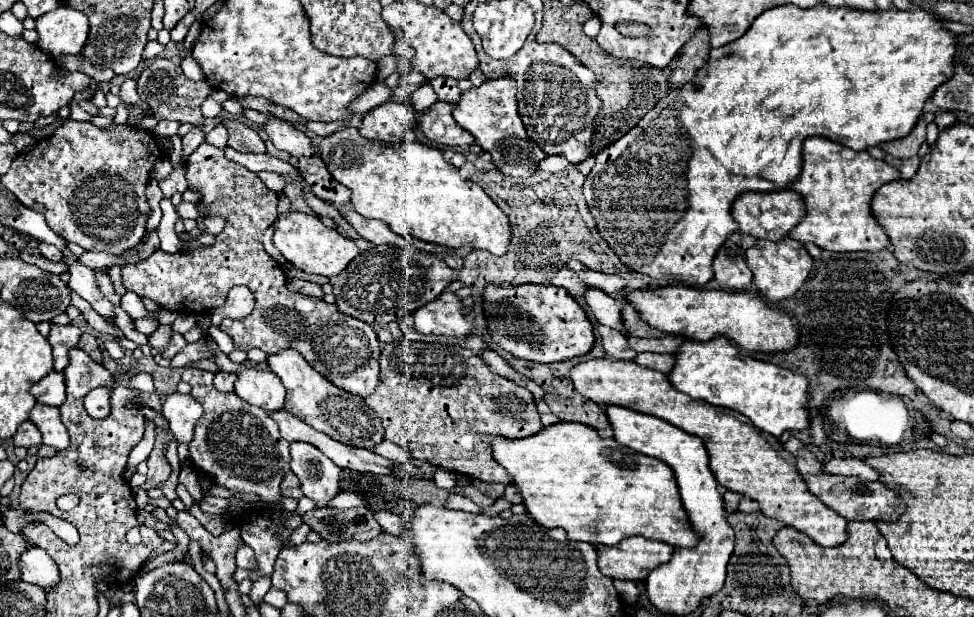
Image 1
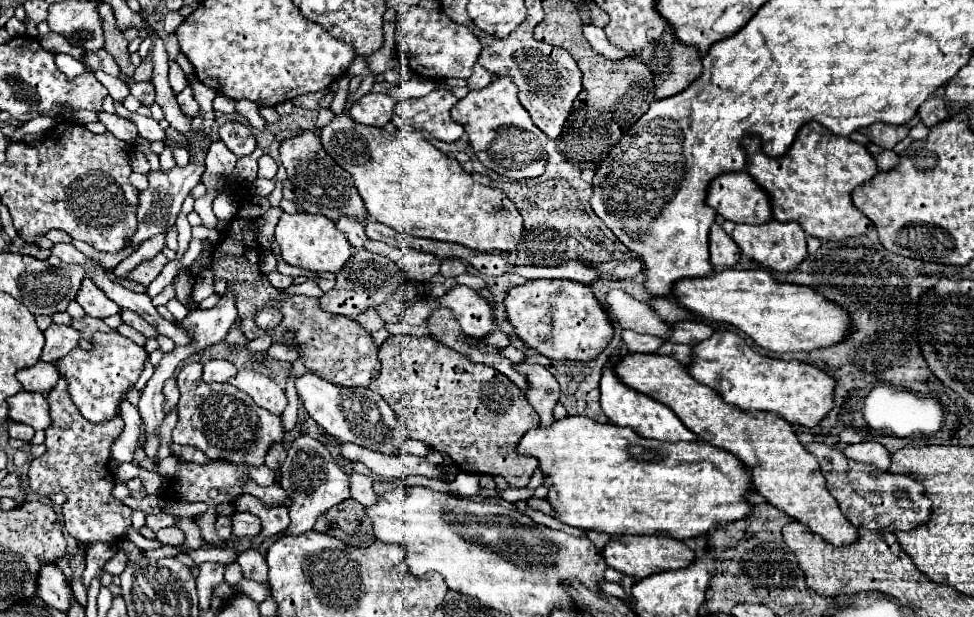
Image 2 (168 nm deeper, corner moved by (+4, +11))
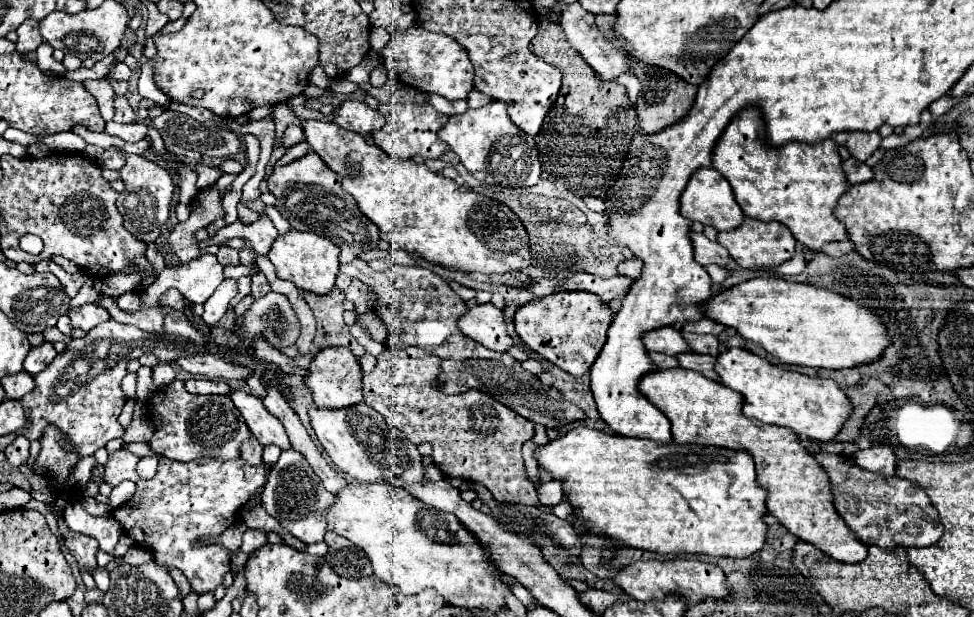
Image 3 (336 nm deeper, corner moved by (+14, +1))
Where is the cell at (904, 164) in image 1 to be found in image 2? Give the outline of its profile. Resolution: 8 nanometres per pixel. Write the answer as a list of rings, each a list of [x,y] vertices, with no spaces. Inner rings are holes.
[[[867,143],[865,147],[867,147],[867,151],[875,157],[875,161],[877,161],[877,169],[879,169],[879,171],[893,169],[893,167],[897,165],[897,161],[899,161],[899,155],[897,155],[895,151],[889,151],[889,149],[879,149],[879,147],[875,147],[873,143]]]

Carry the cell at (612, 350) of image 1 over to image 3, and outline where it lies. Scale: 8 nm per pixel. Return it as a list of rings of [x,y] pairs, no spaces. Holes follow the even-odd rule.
[[[651,351],[651,353],[649,353],[649,357],[651,357],[651,361],[655,363],[655,367],[659,367],[659,369],[677,367],[677,359],[675,359],[675,357],[671,357],[671,355],[661,355],[661,353]]]

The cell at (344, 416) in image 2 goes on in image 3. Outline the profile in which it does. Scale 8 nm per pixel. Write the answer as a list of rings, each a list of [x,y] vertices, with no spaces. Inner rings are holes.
[[[357,403],[343,409],[311,407],[309,419],[319,443],[341,473],[365,483],[381,483],[387,477],[401,477],[409,483],[425,479],[417,447],[411,445],[403,431],[391,427],[381,413],[367,407],[365,403]]]

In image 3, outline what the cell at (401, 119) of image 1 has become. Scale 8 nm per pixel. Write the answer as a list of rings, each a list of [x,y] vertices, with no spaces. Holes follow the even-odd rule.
[[[347,99],[341,103],[341,107],[337,109],[337,115],[333,119],[339,127],[355,131],[363,137],[369,137],[373,131],[381,129],[385,123],[385,117],[371,109],[367,103],[363,101],[355,101],[355,99]]]

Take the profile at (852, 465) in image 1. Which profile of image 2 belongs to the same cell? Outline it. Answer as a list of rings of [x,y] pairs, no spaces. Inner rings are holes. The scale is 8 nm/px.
[[[863,441],[857,445],[847,445],[843,449],[843,455],[853,459],[853,461],[863,461],[863,463],[871,463],[883,471],[889,469],[891,465],[891,453],[877,441]]]

